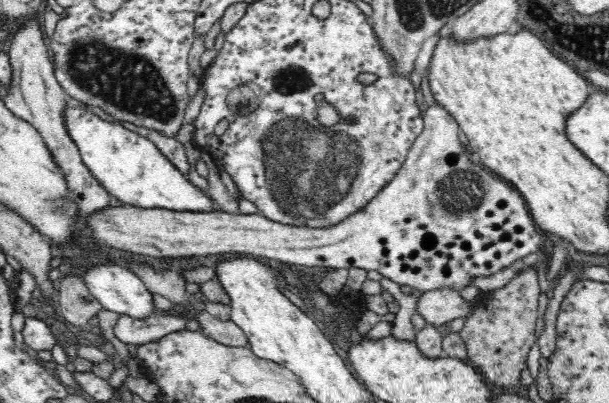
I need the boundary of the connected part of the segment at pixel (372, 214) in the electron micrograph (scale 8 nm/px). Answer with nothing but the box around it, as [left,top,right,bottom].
[86,101,541,291]

